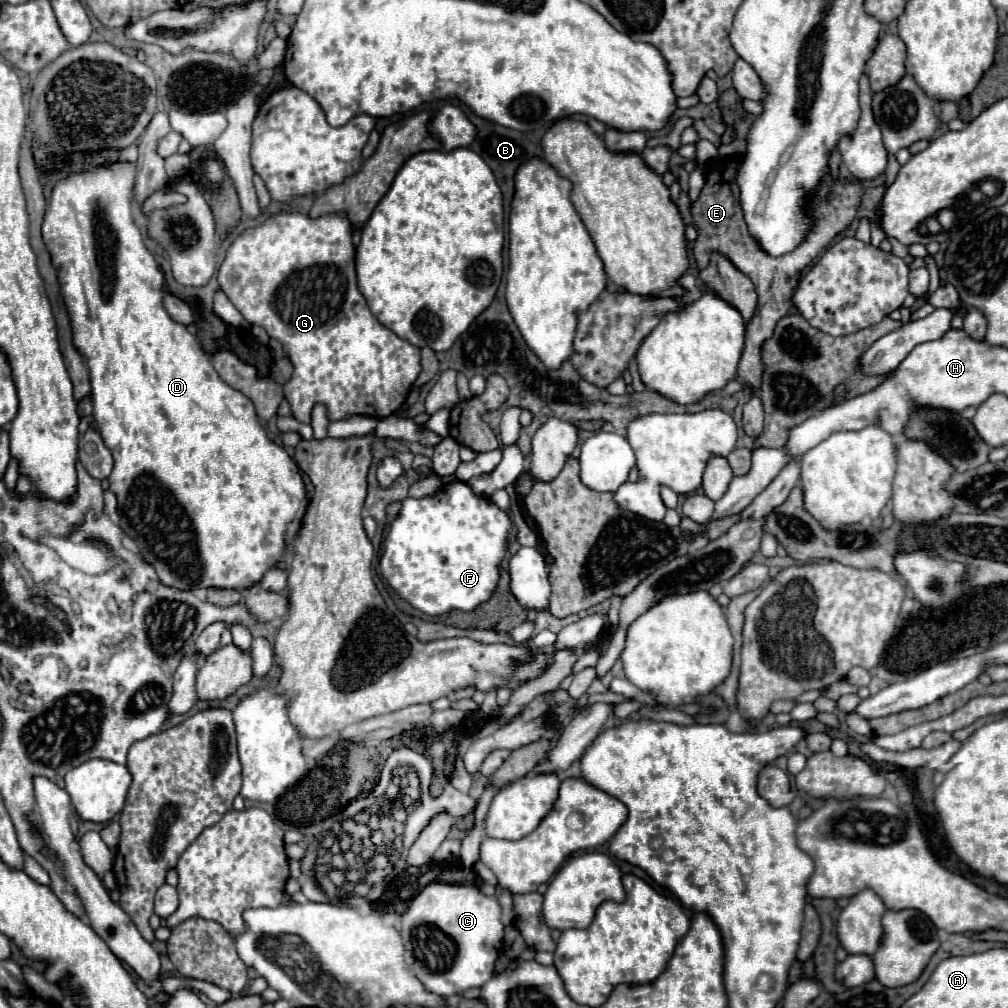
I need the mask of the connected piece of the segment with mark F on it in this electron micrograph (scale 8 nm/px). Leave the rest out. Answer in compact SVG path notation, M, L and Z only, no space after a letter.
M448 482L432 496L406 498L400 516L390 522L384 538L384 554L380 558L380 572L394 588L394 592L428 616L442 616L450 610L472 612L486 602L500 578L502 560L508 552L508 536L512 530L510 516L500 510L490 498L476 494L466 482Z

